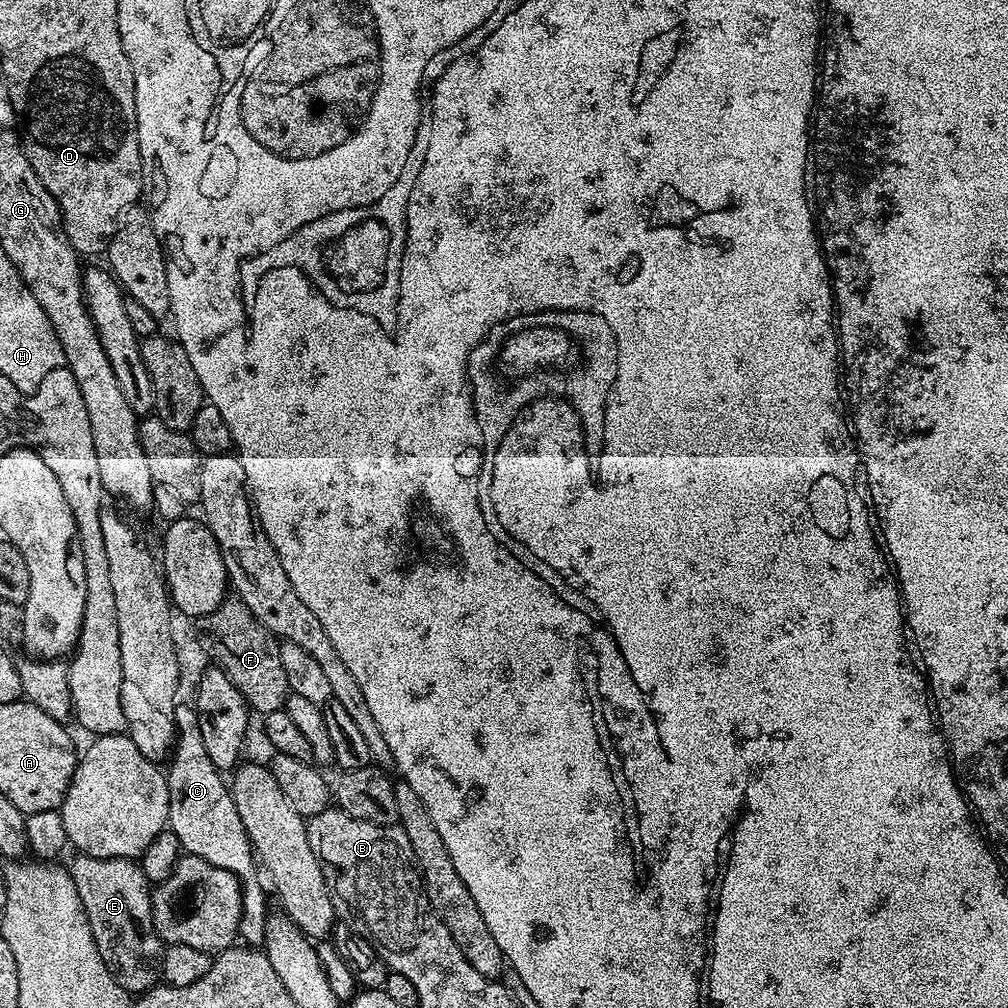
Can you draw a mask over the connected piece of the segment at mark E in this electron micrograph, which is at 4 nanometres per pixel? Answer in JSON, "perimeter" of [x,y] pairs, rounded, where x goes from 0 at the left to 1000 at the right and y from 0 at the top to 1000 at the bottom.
{"perimeter":[[[82,847],[72,848],[69,864],[73,871],[73,879],[77,879],[77,891],[81,891],[81,899],[85,903],[85,911],[89,915],[89,923],[95,932],[97,946],[101,946],[101,954],[111,963],[111,969],[129,986],[142,986],[160,975],[161,950],[165,939],[155,925],[153,907],[151,906],[152,878],[145,871],[135,853],[125,851],[93,851]]]}

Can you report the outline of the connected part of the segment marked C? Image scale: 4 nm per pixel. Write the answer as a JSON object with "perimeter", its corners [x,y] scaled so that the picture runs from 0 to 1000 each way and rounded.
{"perimeter":[[[193,701],[178,703],[175,711],[175,725],[175,736],[169,757],[166,759],[168,762],[165,762],[167,821],[173,827],[177,827],[179,840],[186,848],[200,851],[212,859],[220,859],[238,870],[238,880],[241,881],[242,886],[240,887],[237,932],[246,938],[261,938],[268,908],[266,889],[262,886],[263,874],[256,864],[256,850],[244,827],[244,819],[240,819],[236,800],[232,800],[227,775],[221,774],[218,771],[221,770],[219,763],[214,762],[212,756],[208,756],[208,747],[200,736],[200,724],[196,720]]]}

